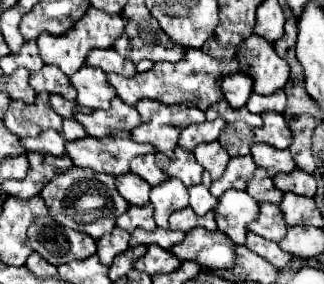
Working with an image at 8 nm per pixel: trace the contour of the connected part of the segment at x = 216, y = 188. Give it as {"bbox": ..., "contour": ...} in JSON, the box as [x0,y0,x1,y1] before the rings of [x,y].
{"bbox":[211,156,257,198],"contour":[[[237,156],[237,158],[231,158],[229,160],[229,166],[225,170],[225,174],[215,180],[211,184],[211,194],[215,198],[221,198],[221,194],[229,188],[237,188],[237,190],[245,190],[247,184],[249,184],[249,178],[253,178],[257,166],[253,162],[251,156]]]}

